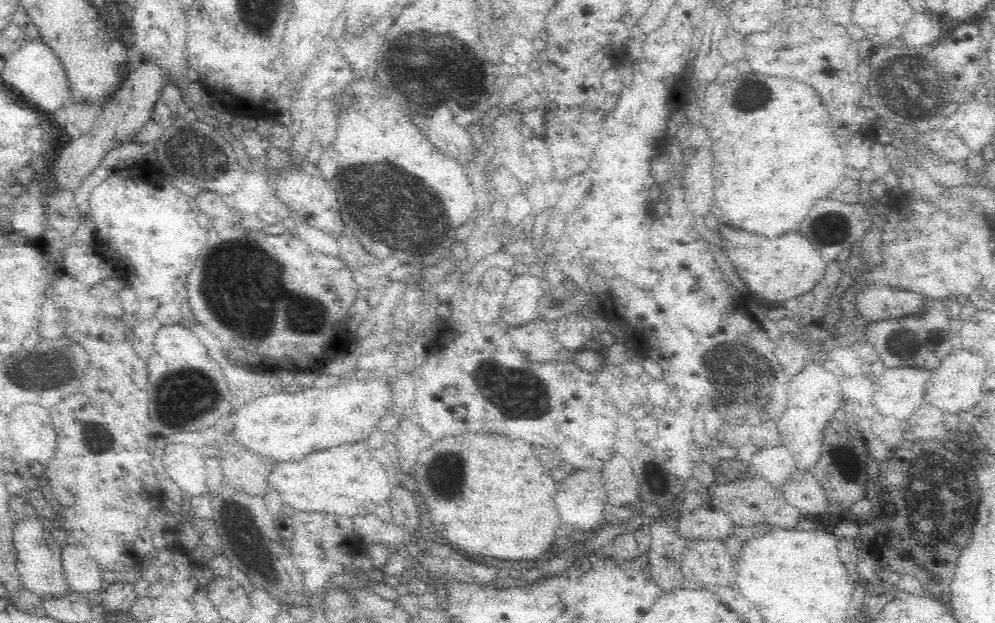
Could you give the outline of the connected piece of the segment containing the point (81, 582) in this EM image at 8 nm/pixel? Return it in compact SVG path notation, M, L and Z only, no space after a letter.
M63 542L61 548L63 580L69 591L82 596L98 596L102 588L102 570L90 558L90 553L79 545Z

